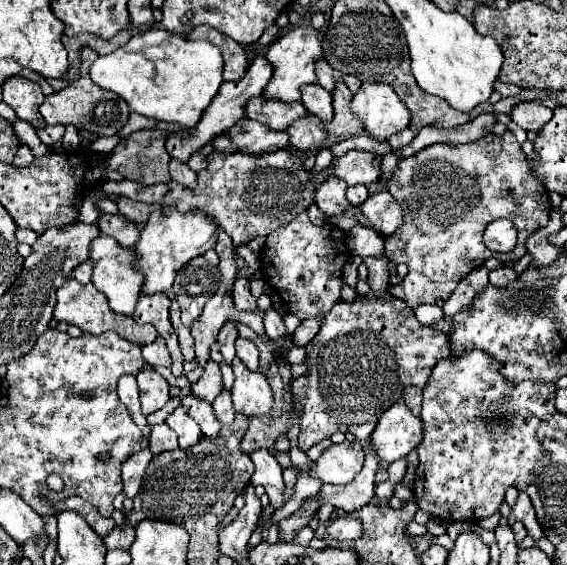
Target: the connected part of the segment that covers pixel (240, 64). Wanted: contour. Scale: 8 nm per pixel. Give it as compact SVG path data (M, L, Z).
M195 26L189 32L191 40L207 40L211 44L215 44L225 60L225 70L223 70L223 80L241 80L247 68L247 52L241 44L237 44L235 40L231 40L229 36L223 36L221 32L207 28L207 26Z

